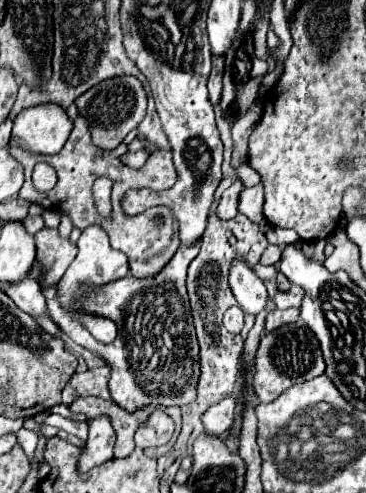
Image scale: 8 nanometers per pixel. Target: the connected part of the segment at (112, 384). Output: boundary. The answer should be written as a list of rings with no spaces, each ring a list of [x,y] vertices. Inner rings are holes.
[[[201,241],[193,245],[181,245],[173,259],[153,277],[135,279],[123,277],[101,287],[89,289],[85,295],[75,297],[71,305],[61,305],[57,299],[57,285],[41,287],[47,299],[47,311],[55,325],[71,337],[77,345],[89,349],[93,355],[103,359],[111,367],[109,377],[109,393],[111,399],[123,407],[127,413],[135,413],[137,409],[149,405],[175,405],[183,407],[195,401],[197,383],[199,383],[199,345],[195,337],[189,297],[185,289],[185,277],[189,263],[197,257],[201,249]],[[77,315],[97,315],[109,317],[117,325],[117,337],[113,343],[99,343],[81,323]],[[137,321],[137,335],[135,335]],[[135,345],[135,359],[131,357],[131,349]]]

